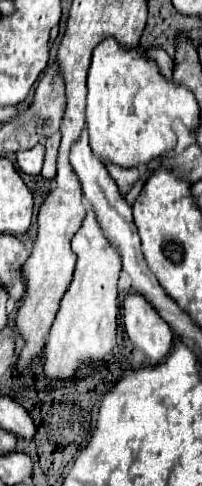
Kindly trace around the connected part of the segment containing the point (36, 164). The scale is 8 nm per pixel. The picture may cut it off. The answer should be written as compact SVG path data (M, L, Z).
M37 144L35 148L31 150L25 150L25 152L17 152L17 164L19 168L25 172L25 174L33 174L37 176L41 172L41 166L43 166L43 146Z

